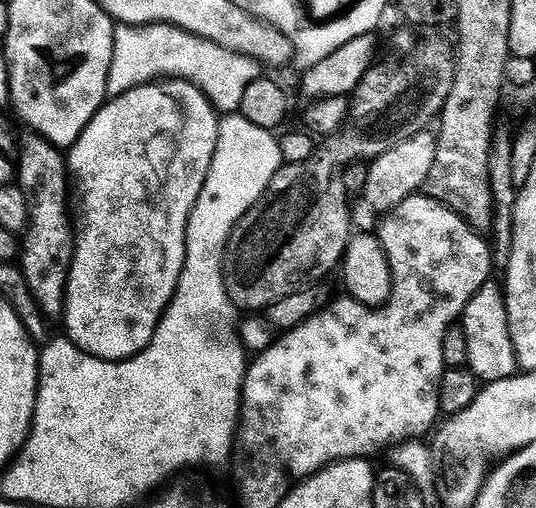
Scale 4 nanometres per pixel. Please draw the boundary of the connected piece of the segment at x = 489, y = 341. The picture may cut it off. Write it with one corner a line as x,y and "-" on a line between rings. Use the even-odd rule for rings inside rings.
489,278
470,298
462,317
462,330
466,334
466,350
468,351
468,368
476,375
476,379
484,384
493,384
517,375
516,351
510,338
508,325
508,307
504,301
504,288

